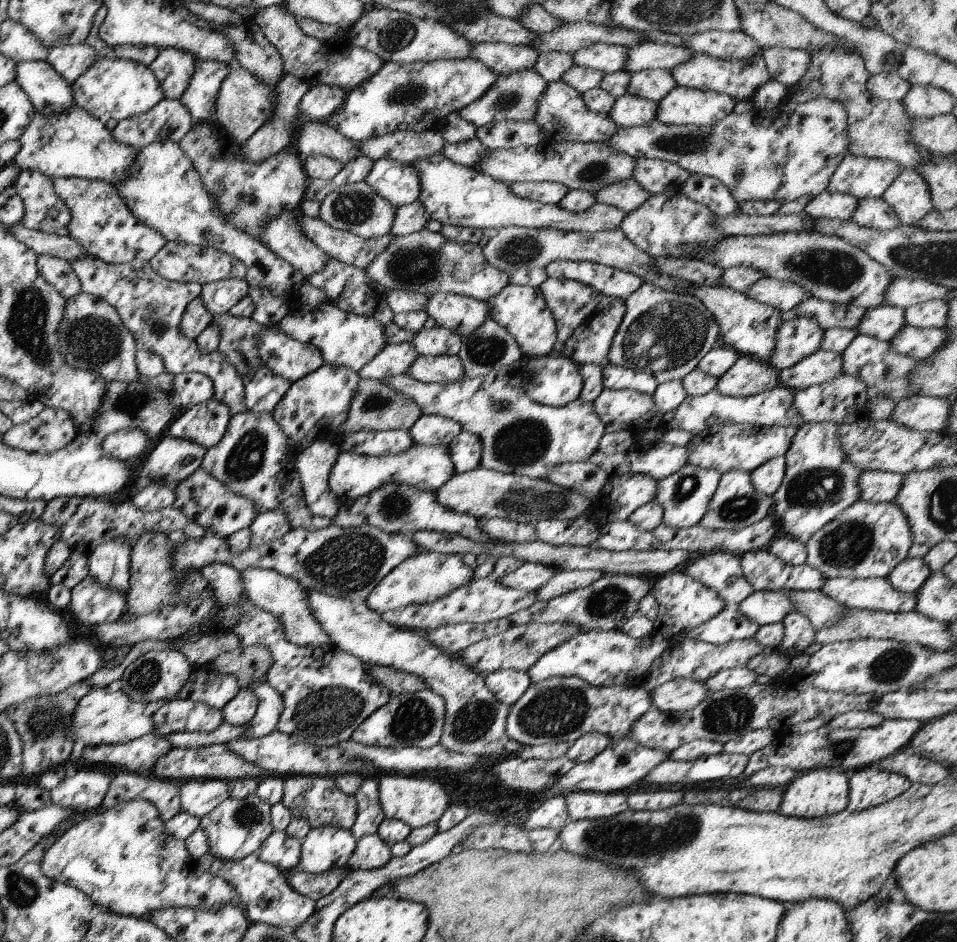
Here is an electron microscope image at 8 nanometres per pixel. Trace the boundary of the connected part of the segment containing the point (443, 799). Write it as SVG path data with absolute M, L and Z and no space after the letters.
M382 773L376 775L379 792L379 806L385 819L395 819L416 829L427 824L435 824L447 808L447 795L435 778L429 775L407 775Z

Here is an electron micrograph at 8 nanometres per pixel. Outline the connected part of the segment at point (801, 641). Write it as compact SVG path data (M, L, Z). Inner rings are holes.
M795 609L785 614L781 620L783 626L783 638L777 646L777 653L785 650L795 650L795 652L808 646L808 641L812 638L810 623L802 618Z

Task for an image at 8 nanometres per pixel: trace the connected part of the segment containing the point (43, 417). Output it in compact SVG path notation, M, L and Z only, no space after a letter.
M43 407L25 424L12 425L2 435L3 444L25 452L51 454L67 446L76 435L69 412Z

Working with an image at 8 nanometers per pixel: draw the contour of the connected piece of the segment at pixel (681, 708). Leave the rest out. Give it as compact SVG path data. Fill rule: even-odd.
M674 678L653 688L647 696L651 707L657 708L659 712L681 714L695 708L708 693L703 680Z

